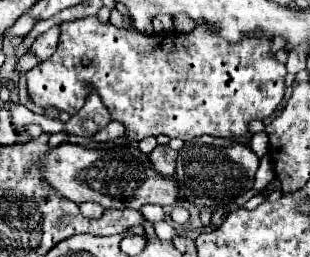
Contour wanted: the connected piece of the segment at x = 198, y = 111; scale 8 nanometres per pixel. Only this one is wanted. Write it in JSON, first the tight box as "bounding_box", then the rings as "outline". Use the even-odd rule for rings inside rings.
{"bounding_box":[26,16,286,144],"outline":[[[86,16],[60,24],[60,42],[56,52],[26,74],[28,96],[38,108],[56,108],[60,112],[76,114],[90,92],[96,92],[112,120],[124,124],[124,136],[136,142],[160,134],[180,140],[210,134],[248,144],[252,138],[252,132],[248,130],[250,122],[268,118],[278,108],[286,90],[286,66],[276,60],[270,46],[270,38],[242,38],[236,44],[228,44],[206,24],[196,26],[188,34],[172,32],[146,36],[138,30],[116,28],[110,22],[102,24],[98,16]],[[82,56],[90,58],[92,64],[82,66]]]}

